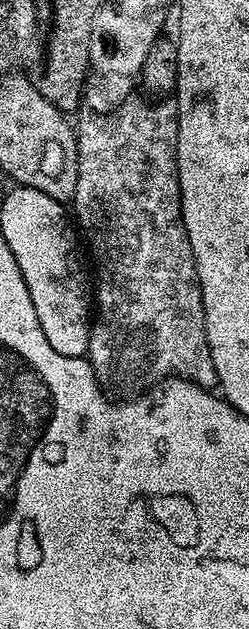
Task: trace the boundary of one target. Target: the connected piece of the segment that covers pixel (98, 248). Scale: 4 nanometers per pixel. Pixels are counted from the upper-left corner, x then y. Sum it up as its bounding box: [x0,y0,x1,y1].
[73,99,216,391]

